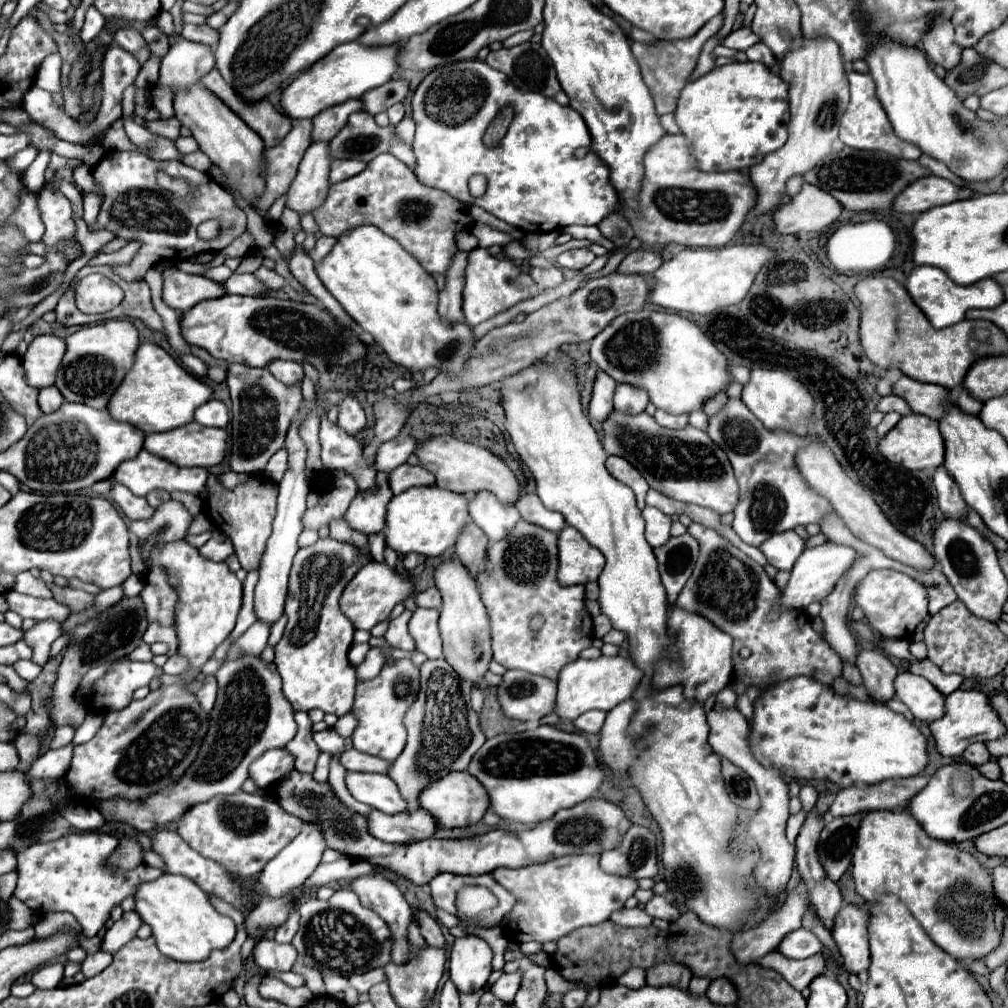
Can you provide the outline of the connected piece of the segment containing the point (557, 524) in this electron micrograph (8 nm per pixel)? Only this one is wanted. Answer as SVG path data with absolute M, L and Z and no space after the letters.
M536 493L522 495L520 501L516 501L516 509L520 511L522 519L526 519L528 523L540 525L540 527L550 529L550 531L560 531L566 525L564 517L560 513L556 513L556 511L546 509Z

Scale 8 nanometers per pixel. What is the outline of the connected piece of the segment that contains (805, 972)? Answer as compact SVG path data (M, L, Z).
M772 951L766 957L762 957L758 961L758 965L766 965L766 967L772 967L778 973L782 973L784 979L796 991L802 991L804 987L810 985L810 981L816 975L824 973L824 957L822 955L814 955L814 957L798 961L798 959L782 959L782 955L778 951Z

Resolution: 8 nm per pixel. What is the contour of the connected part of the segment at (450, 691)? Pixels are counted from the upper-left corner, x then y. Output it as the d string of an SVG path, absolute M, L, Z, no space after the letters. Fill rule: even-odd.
M444 659L424 661L420 665L420 693L416 695L412 709L404 715L404 727L408 733L406 747L390 765L388 777L396 781L404 801L412 807L418 807L418 797L430 783L452 771L468 769L472 757L486 741L478 715L470 705L468 681L456 677L456 671Z

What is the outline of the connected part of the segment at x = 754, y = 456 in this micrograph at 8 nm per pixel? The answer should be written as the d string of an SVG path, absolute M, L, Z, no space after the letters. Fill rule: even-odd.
M728 397L726 405L708 419L706 431L712 441L726 451L734 467L740 495L734 509L732 529L748 545L758 547L760 541L766 541L770 535L794 529L796 525L820 523L822 515L832 511L832 505L806 485L794 463L796 451L810 441L808 437L796 437L782 429L764 429L762 421L756 421L742 399L734 397Z

